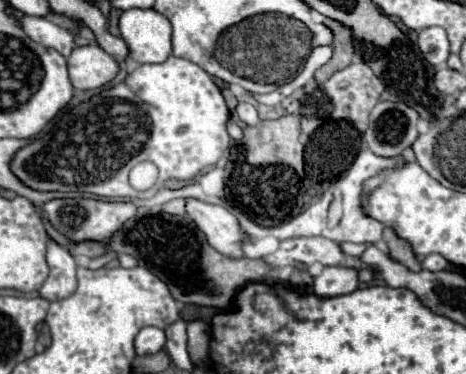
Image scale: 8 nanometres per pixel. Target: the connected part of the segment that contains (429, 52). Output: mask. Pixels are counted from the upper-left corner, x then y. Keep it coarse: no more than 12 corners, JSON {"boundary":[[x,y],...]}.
{"boundary":[[444,28],[418,34],[418,48],[432,66],[450,56]]}

